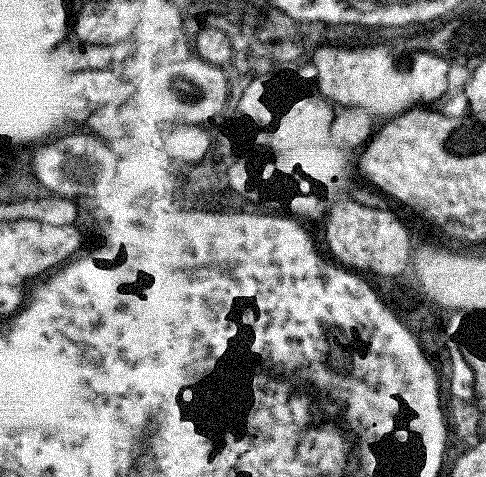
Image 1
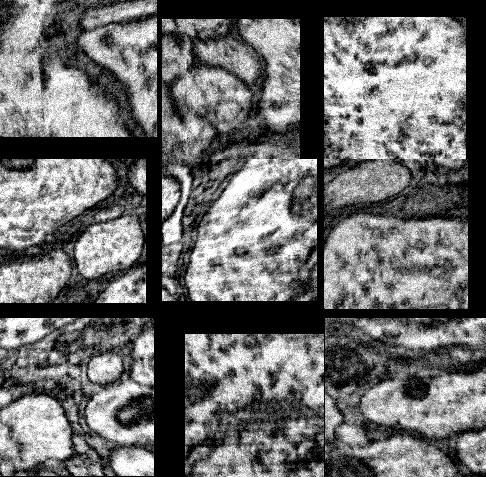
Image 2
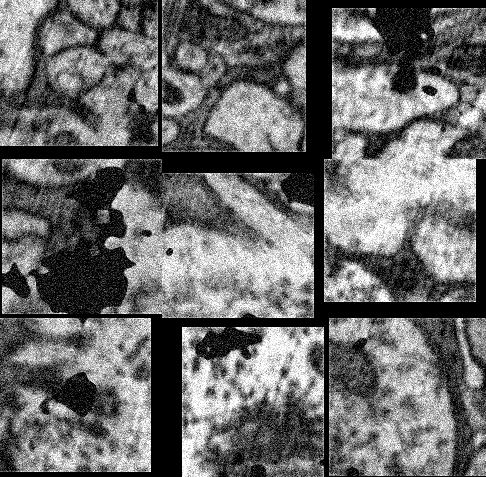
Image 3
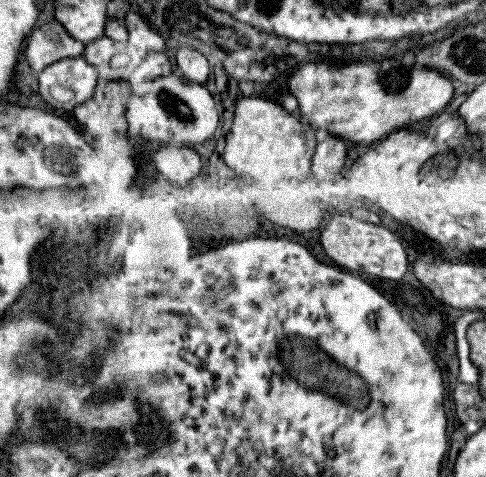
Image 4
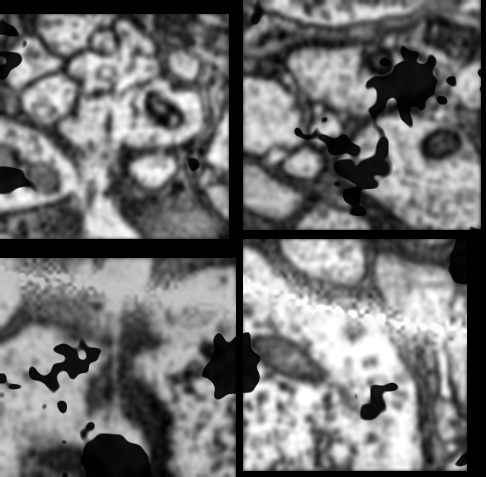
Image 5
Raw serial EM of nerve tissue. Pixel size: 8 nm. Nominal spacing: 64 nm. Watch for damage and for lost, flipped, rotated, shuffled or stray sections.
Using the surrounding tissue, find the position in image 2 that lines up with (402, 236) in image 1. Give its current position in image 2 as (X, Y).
(77, 244)

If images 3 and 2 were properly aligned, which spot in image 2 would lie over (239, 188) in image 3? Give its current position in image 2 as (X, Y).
(379, 171)

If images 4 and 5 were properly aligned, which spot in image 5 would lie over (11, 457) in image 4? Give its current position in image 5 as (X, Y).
(15, 464)

